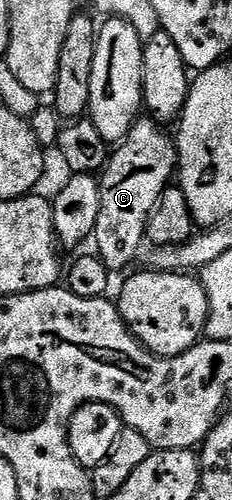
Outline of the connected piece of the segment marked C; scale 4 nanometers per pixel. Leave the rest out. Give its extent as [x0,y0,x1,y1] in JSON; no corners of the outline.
[93,117,179,273]

